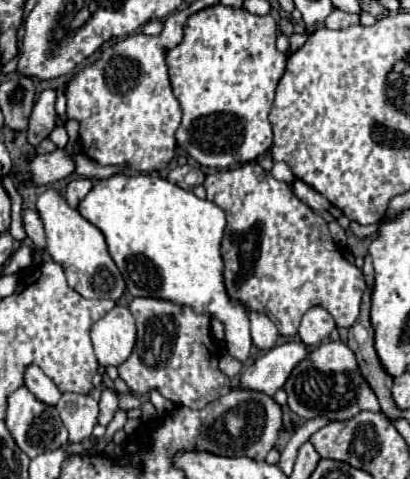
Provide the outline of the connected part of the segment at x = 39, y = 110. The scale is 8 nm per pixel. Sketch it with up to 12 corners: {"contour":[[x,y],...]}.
{"contour":[[55,90],[41,92],[27,140],[37,146],[55,128]]}

